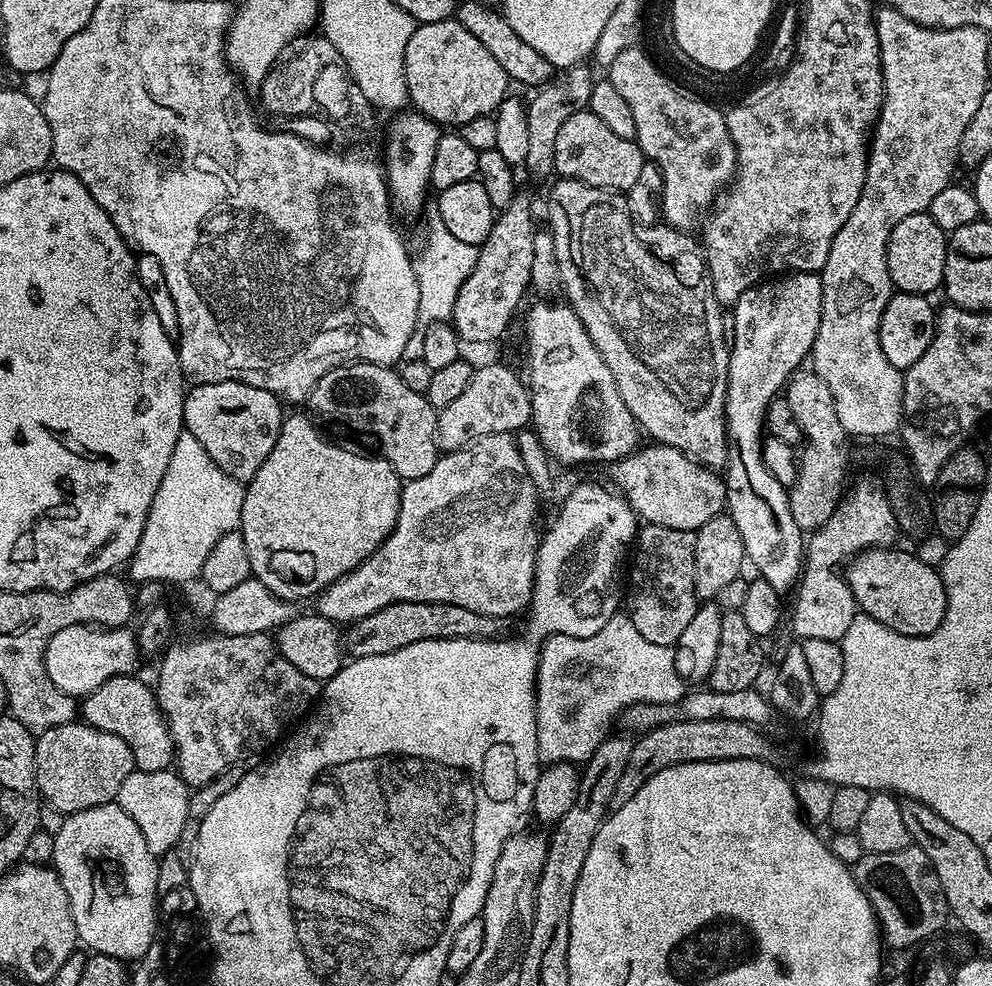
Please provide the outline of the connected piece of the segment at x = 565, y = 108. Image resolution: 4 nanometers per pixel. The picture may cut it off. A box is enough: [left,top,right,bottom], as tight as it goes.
[523,63,594,176]

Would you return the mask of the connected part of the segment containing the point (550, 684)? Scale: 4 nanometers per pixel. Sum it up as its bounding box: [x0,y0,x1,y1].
[536,614,686,766]

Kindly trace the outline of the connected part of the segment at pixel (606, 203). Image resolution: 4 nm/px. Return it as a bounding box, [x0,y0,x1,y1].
[550,178,730,470]

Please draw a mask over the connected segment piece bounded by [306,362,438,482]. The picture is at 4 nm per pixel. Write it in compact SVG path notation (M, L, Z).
M349 362L341 364L339 368L330 370L314 386L308 395L307 407L310 406L324 420L341 420L348 428L356 432L365 432L376 439L379 455L389 460L392 469L396 471L401 481L407 482L414 478L423 478L434 470L434 462L438 459L436 447L436 418L437 409L432 407L427 395L410 390L406 382L402 382L399 371L395 367L382 364L366 364L363 362Z

